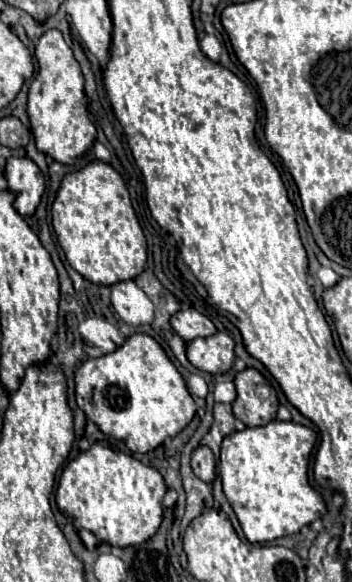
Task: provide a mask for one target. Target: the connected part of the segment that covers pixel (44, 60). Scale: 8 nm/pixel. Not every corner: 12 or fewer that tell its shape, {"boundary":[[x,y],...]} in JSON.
{"boundary":[[59,29],[35,45],[39,151],[71,165],[95,141],[85,79]]}

